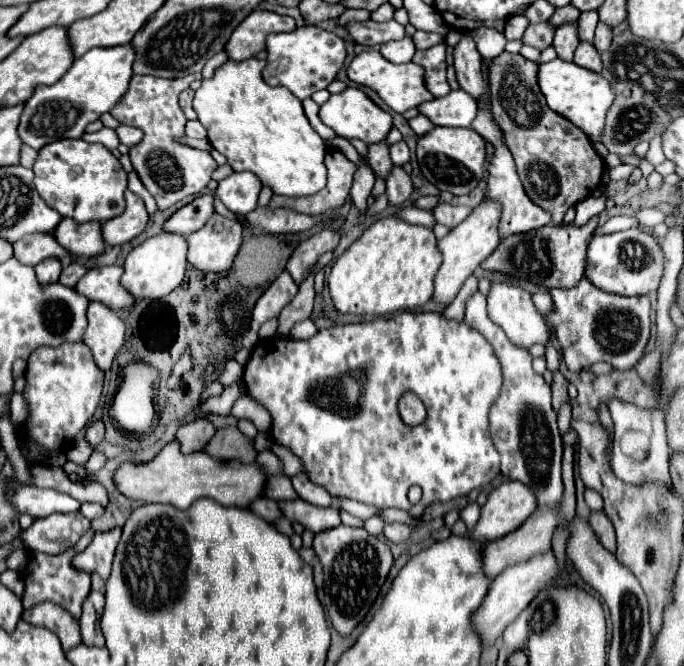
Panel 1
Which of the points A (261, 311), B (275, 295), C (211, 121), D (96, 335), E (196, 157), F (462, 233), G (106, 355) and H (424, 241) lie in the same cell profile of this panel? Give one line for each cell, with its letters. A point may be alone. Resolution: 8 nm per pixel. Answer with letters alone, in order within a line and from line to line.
A B
C
D G
E
F
H

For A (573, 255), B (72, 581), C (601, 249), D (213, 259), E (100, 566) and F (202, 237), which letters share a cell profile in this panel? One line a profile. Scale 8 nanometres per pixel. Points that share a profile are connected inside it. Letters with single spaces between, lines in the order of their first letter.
A
B
C
D F
E

